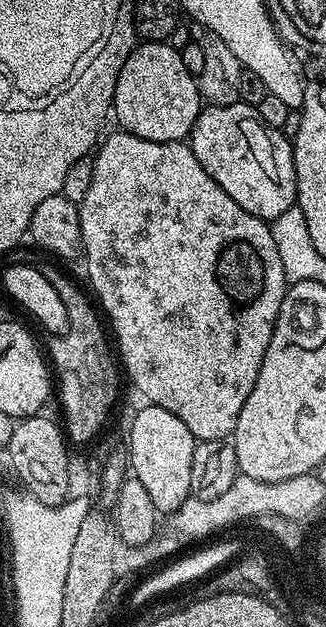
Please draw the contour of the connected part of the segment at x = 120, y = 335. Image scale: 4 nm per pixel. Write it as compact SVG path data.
M117 129L114 135L108 135L100 140L96 148L91 189L87 189L87 197L83 197L79 210L85 271L89 274L90 285L93 286L92 294L99 300L100 310L111 331L113 326L112 334L115 336L120 366L124 374L125 371L129 374L134 389L145 398L144 402L167 409L167 413L175 413L175 417L179 417L179 421L183 421L183 425L191 429L194 440L229 439L239 421L243 401L247 401L251 389L255 389L255 377L259 377L259 365L263 365L263 357L267 353L287 288L283 261L279 261L279 252L275 249L275 237L271 237L271 226L266 220L239 209L239 205L235 205L235 201L231 201L231 197L223 193L223 189L207 173L207 169L199 165L188 142L147 141L143 137L135 137L124 129Z

